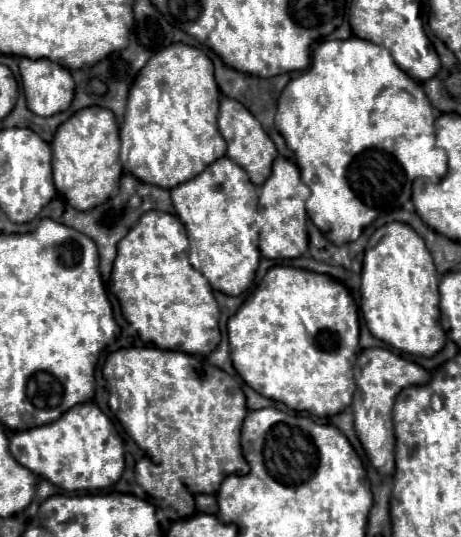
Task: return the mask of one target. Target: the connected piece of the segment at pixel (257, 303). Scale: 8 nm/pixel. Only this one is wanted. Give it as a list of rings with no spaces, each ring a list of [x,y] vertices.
[[[289,265],[271,267],[255,293],[227,321],[227,331],[233,367],[263,397],[317,417],[333,417],[351,405],[355,393],[353,365],[359,349],[359,313],[345,285],[333,277]]]

